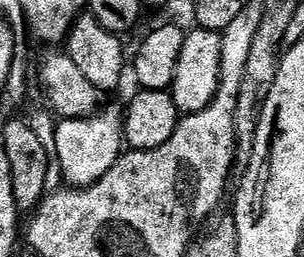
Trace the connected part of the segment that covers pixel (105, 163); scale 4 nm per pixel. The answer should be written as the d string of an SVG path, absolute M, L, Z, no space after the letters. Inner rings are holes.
M106 106L88 118L63 119L54 133L52 147L56 162L61 165L63 180L74 189L90 187L100 179L123 154L125 146L125 118L123 108Z

